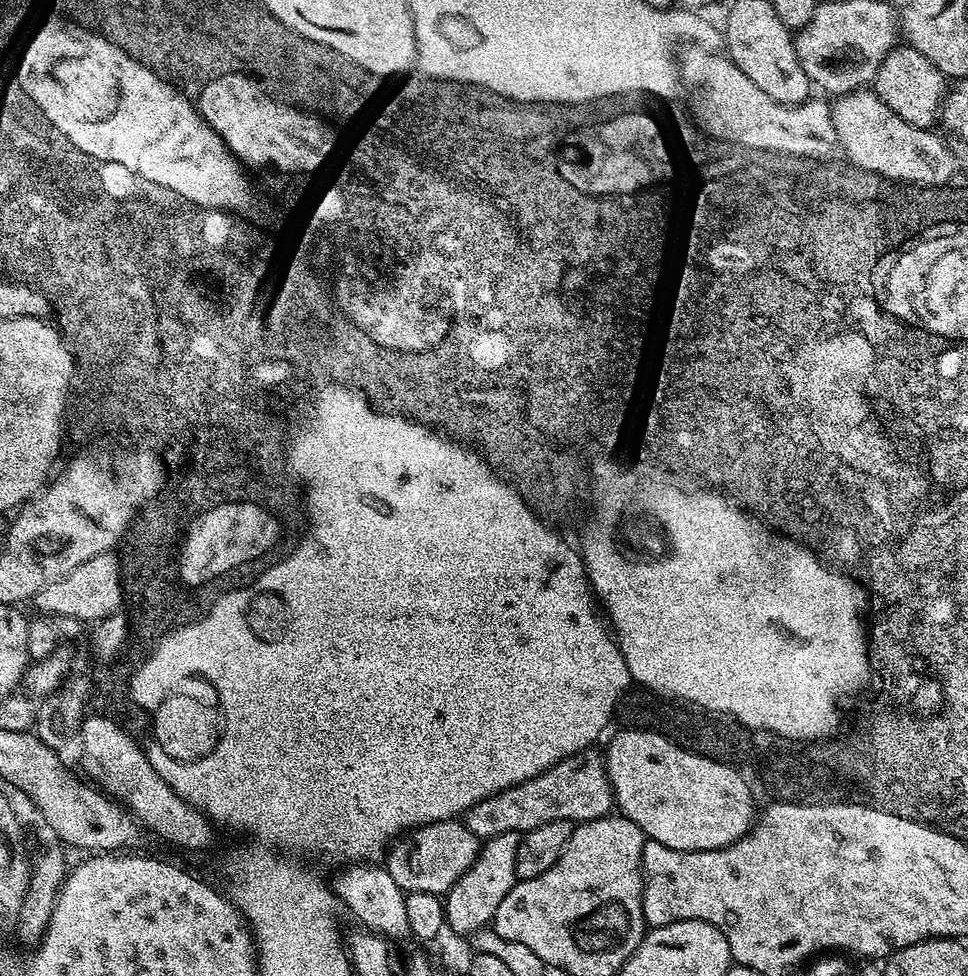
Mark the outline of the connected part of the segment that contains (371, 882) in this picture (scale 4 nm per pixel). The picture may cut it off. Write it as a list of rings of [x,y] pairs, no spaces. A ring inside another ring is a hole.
[[[348,864],[336,876],[334,891],[337,901],[344,904],[361,920],[363,927],[377,936],[392,942],[400,942],[410,933],[410,922],[406,918],[406,893],[390,878],[387,867],[370,864]]]

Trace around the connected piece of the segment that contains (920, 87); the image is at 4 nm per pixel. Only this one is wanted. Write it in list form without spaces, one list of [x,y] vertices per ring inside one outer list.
[[[897,46],[882,62],[874,81],[874,91],[898,118],[919,128],[931,129],[941,119],[941,107],[946,97],[946,78],[918,50]]]

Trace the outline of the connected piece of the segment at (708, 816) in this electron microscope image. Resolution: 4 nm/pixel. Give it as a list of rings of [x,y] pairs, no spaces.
[[[620,730],[615,736],[604,756],[614,804],[619,815],[633,820],[647,839],[662,842],[662,846],[670,846],[670,850],[701,852],[725,848],[752,830],[756,820],[754,796],[747,780],[730,766],[731,763],[703,756],[660,734],[624,734]]]

